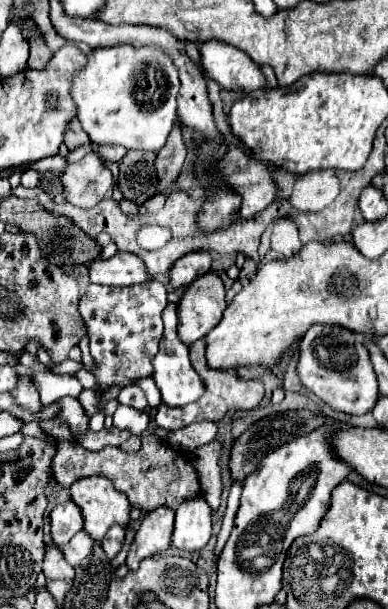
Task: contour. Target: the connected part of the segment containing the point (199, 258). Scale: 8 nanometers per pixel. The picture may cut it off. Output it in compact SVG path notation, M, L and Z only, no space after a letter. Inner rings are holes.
M195 251L195 253L189 253L189 255L181 257L181 259L177 259L177 263L169 271L171 285L175 289L187 287L193 279L209 273L211 263L213 263L213 259L211 259L211 255L207 251Z

